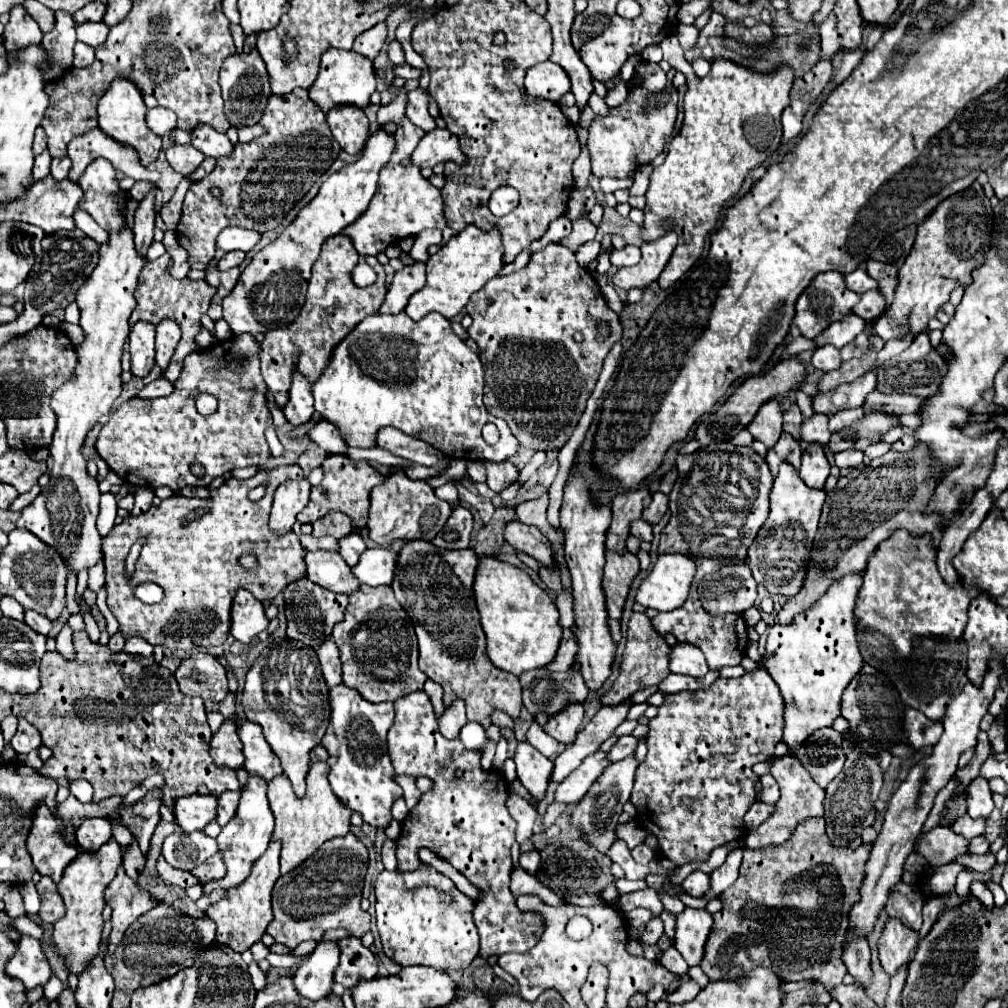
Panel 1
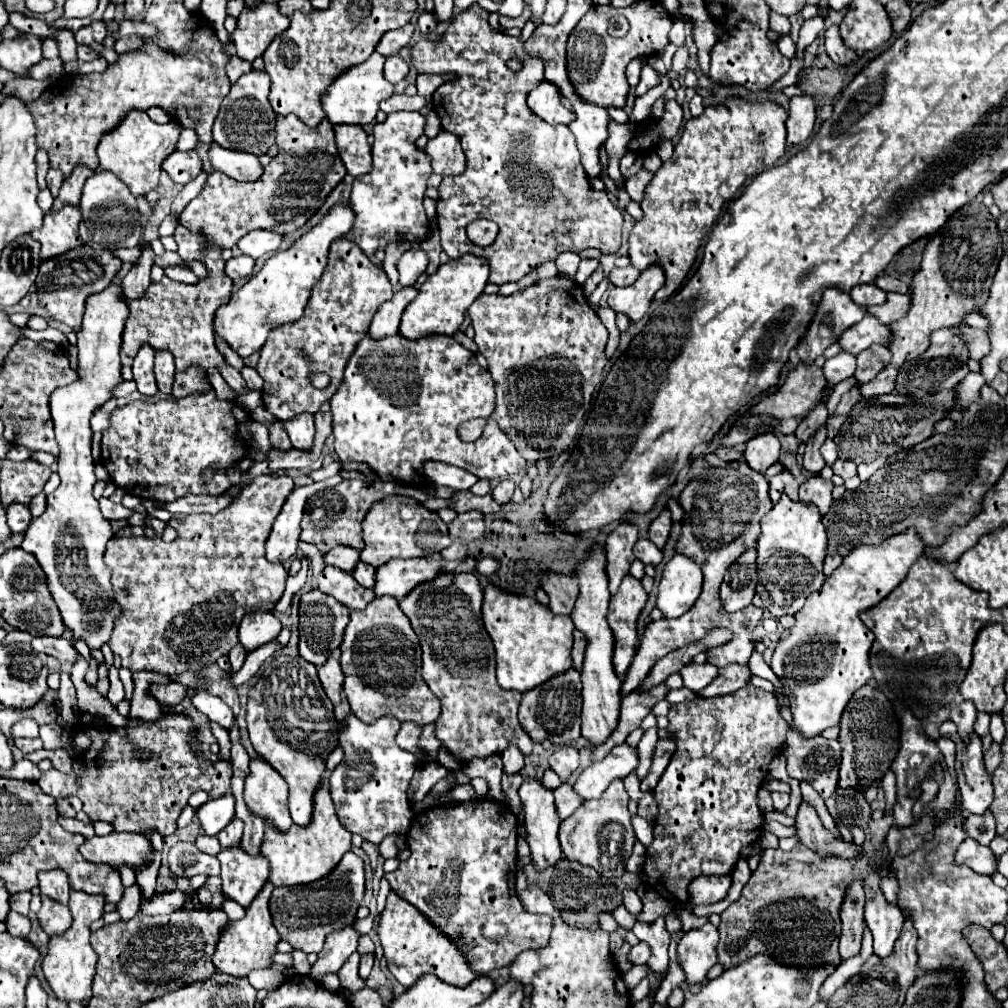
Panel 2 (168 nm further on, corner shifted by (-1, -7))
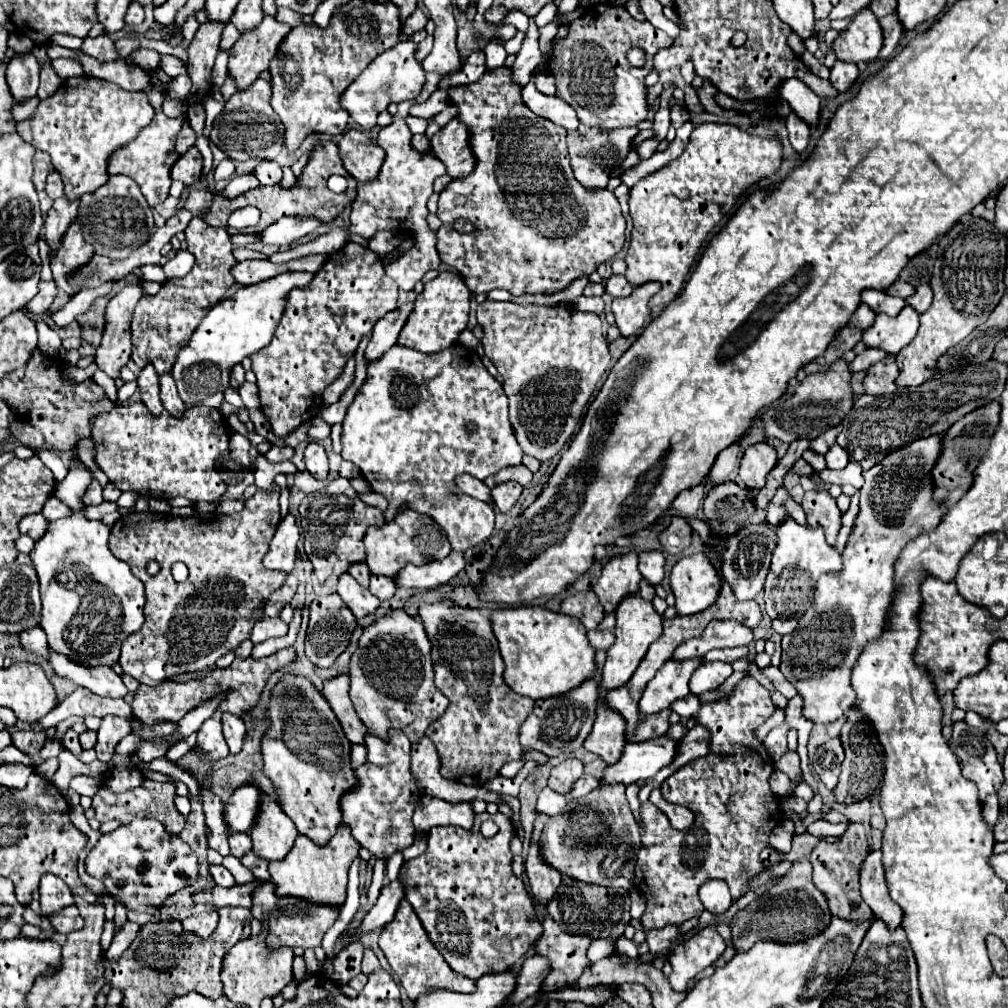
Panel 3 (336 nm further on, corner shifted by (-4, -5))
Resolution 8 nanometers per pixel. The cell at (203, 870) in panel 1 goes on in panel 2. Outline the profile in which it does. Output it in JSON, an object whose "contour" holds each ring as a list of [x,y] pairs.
{"contour":[[[210,878],[200,890],[198,890],[198,902],[202,910],[218,910],[224,904],[222,890],[220,890],[220,878]]]}

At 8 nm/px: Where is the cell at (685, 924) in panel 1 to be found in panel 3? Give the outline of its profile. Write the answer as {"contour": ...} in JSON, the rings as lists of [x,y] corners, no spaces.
{"contour":[[[707,926],[699,930],[693,938],[683,942],[681,952],[673,952],[669,956],[669,962],[673,966],[669,982],[673,990],[677,992],[687,990],[687,982],[701,970],[713,966],[713,962],[723,954],[725,948],[727,944],[719,936],[715,926]]]}

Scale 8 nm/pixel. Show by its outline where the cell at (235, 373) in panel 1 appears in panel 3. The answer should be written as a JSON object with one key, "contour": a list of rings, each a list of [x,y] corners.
{"contour":[[[135,402],[129,406],[117,404],[113,410],[97,416],[93,426],[93,442],[97,450],[99,468],[123,492],[131,490],[147,498],[163,498],[163,500],[183,496],[193,502],[197,500],[211,502],[223,496],[227,490],[227,484],[219,476],[205,476],[205,470],[213,468],[219,454],[229,446],[229,424],[219,410],[209,410],[207,406],[195,406],[187,408],[181,418],[175,418],[167,410],[163,410],[159,416],[153,416],[147,410],[147,406],[143,406],[143,402]]]}

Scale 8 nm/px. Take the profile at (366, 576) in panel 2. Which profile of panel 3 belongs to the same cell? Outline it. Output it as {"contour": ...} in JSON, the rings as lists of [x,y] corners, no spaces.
{"contour":[[[371,574],[371,582],[369,582],[369,590],[371,594],[375,594],[381,602],[389,600],[395,592],[395,584],[391,578],[387,576],[377,576],[377,574]]]}

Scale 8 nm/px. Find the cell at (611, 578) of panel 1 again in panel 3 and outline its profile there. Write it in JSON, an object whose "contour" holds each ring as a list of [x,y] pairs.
{"contour":[[[639,594],[625,596],[619,602],[619,606],[617,606],[617,610],[613,614],[617,618],[617,626],[615,626],[617,640],[607,650],[607,660],[605,660],[605,666],[603,666],[603,682],[601,682],[607,690],[623,686],[633,676],[633,672],[637,670],[637,666],[639,666],[641,658],[645,656],[649,644],[655,642],[661,636],[661,630],[663,630],[661,614],[657,614],[653,604],[649,600],[645,600],[645,598],[641,598]]]}

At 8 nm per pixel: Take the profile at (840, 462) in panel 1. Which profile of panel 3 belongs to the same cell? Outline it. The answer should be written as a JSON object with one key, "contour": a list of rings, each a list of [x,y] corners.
{"contour":[[[849,462],[845,468],[841,470],[831,470],[831,468],[825,468],[821,472],[821,478],[829,484],[853,484],[855,488],[861,488],[863,486],[863,468],[855,462]]]}

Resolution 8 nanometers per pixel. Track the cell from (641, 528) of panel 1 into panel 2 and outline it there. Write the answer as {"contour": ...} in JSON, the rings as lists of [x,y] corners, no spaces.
{"contour":[[[640,538],[640,540],[636,542],[636,546],[634,546],[634,556],[636,556],[642,564],[658,566],[658,564],[662,562],[662,552],[660,552],[660,548],[658,548],[654,542],[646,540],[646,538]]]}

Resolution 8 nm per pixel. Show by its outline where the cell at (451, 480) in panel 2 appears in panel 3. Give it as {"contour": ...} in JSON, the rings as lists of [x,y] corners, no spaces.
{"contour":[[[459,474],[455,478],[455,484],[461,492],[465,492],[467,496],[473,496],[477,500],[483,500],[483,502],[489,502],[491,500],[491,490],[479,480],[479,478],[473,478],[469,474]]]}

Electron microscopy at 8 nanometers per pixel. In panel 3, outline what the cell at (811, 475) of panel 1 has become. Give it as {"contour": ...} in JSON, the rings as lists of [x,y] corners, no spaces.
{"contour":[[[811,490],[811,492],[805,492],[801,506],[807,514],[807,524],[823,526],[827,542],[835,544],[835,536],[841,528],[841,510],[837,508],[833,496],[827,490],[821,490],[821,492]]]}

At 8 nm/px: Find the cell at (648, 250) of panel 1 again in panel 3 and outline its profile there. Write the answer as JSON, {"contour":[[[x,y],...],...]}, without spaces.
{"contour":[[[645,282],[635,286],[633,292],[625,298],[613,298],[613,314],[615,324],[619,326],[623,336],[637,334],[649,324],[649,298],[661,290],[659,282]]]}

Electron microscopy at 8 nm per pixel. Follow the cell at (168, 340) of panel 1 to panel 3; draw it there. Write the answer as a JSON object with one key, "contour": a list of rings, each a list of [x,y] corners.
{"contour":[[[171,372],[161,374],[159,382],[161,382],[161,402],[163,402],[163,408],[169,414],[173,414],[173,416],[181,416],[185,412],[185,404],[183,404],[183,400],[177,394],[177,386],[175,386],[175,380],[173,380]]]}

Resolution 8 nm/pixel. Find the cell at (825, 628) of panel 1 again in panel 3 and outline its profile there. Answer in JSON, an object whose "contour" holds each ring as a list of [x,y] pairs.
{"contour":[[[941,436],[921,438],[889,454],[863,474],[861,510],[843,550],[843,570],[817,580],[815,600],[799,626],[783,636],[779,670],[803,698],[803,716],[829,726],[855,702],[851,672],[871,640],[881,638],[885,614],[895,590],[895,562],[903,548],[941,522],[941,510],[931,500],[929,470],[941,454]]]}

